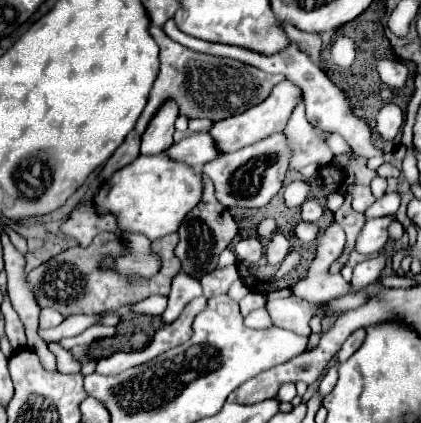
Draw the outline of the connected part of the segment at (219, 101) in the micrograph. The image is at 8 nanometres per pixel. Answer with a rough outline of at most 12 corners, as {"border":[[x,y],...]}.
{"border":[[159,26],[159,72],[107,180],[139,156],[167,98],[187,118],[217,120],[261,104],[285,76],[193,52]]}

